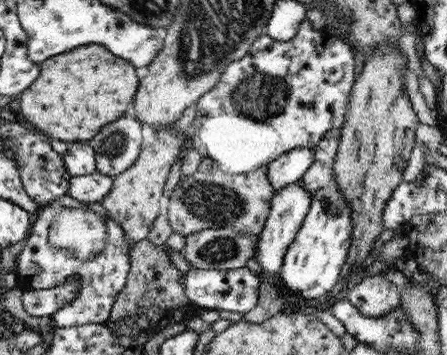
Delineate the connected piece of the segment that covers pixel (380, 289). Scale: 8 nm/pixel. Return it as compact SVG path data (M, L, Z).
M384 273L363 278L344 293L363 316L371 319L381 319L387 312L393 312L400 304L400 296L400 288L385 278Z

